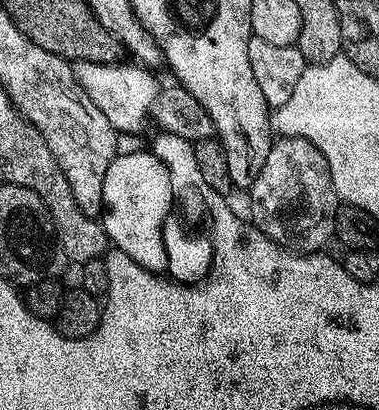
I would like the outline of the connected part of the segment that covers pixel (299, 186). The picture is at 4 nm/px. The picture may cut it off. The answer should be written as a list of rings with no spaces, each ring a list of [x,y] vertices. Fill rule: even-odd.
[[[280,137],[273,140],[270,155],[258,171],[250,190],[250,221],[269,241],[293,253],[314,253],[323,250],[336,232],[338,189],[332,186],[334,174],[322,151],[304,137]]]

